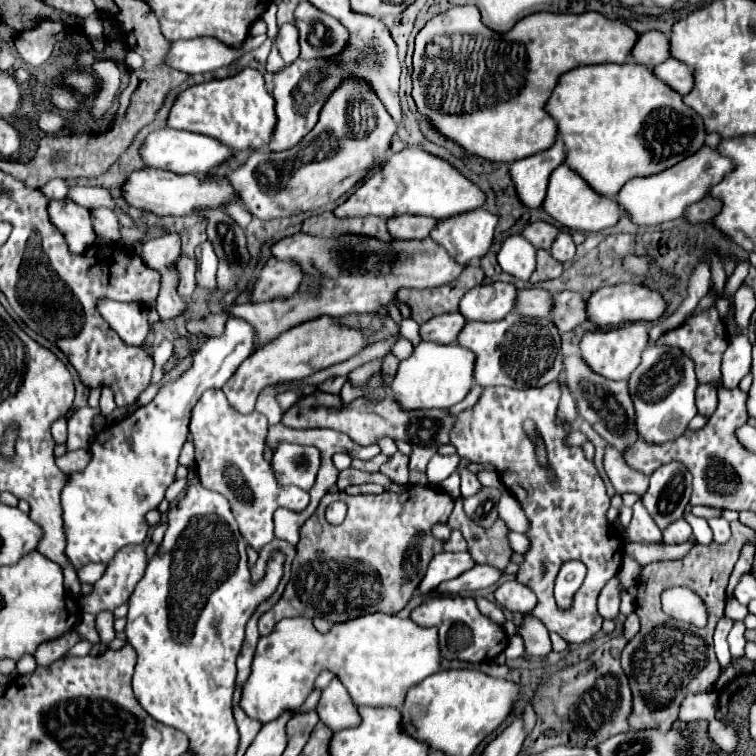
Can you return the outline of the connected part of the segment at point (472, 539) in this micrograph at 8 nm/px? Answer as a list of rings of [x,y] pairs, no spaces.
[[[458,498],[454,512],[448,520],[448,526],[462,530],[468,542],[468,552],[472,554],[476,564],[492,564],[502,570],[510,564],[510,556],[512,556],[512,548],[508,542],[510,530],[500,518],[496,520],[496,524],[492,524],[492,528],[480,528],[478,524],[472,524],[468,516],[464,516],[462,502]]]

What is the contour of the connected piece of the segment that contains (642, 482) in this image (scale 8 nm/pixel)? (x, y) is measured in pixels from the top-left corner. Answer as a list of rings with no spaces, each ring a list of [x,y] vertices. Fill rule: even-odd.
[[[606,446],[604,450],[604,470],[616,492],[634,492],[642,496],[648,488],[648,476],[628,468],[622,454],[612,446]]]

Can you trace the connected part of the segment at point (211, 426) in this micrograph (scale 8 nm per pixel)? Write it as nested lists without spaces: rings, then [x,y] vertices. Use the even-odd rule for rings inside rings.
[[[208,390],[200,396],[192,410],[190,434],[196,446],[200,484],[228,498],[244,540],[256,552],[260,552],[260,548],[272,542],[274,510],[288,508],[298,512],[308,506],[308,492],[294,486],[282,486],[276,480],[272,466],[264,460],[264,440],[268,434],[268,420],[264,414],[240,414],[228,404],[222,390]]]

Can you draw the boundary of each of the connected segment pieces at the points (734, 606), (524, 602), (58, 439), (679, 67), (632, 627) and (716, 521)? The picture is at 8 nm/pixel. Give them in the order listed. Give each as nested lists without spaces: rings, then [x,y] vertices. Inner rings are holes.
[[[730,596],[727,598],[725,614],[734,619],[743,621],[748,615],[749,611],[747,606],[740,604],[734,597]]]
[[[510,580],[510,582],[504,582],[496,592],[494,592],[494,598],[496,602],[510,610],[510,612],[520,612],[520,614],[526,614],[526,612],[532,612],[534,606],[536,606],[536,596],[534,592],[520,584],[518,580]]]
[[[60,418],[58,422],[54,422],[52,436],[54,436],[56,444],[66,444],[66,420],[64,418]]]
[[[668,58],[664,60],[664,64],[658,64],[656,68],[652,68],[652,74],[658,76],[658,80],[664,80],[664,84],[668,84],[678,94],[690,92],[694,84],[692,70],[674,58]]]
[[[630,614],[630,616],[626,618],[626,622],[624,622],[624,638],[626,638],[626,640],[630,640],[630,638],[636,636],[636,632],[640,630],[638,624],[640,624],[640,622],[638,622],[638,616],[636,616],[636,614],[634,614],[634,616]]]
[[[710,518],[708,524],[712,528],[716,544],[724,544],[730,538],[730,524],[724,518]]]

